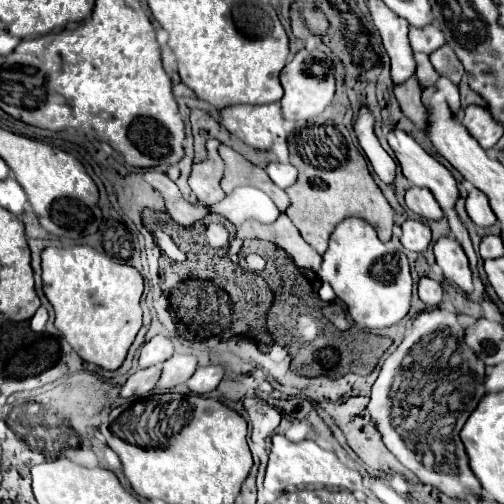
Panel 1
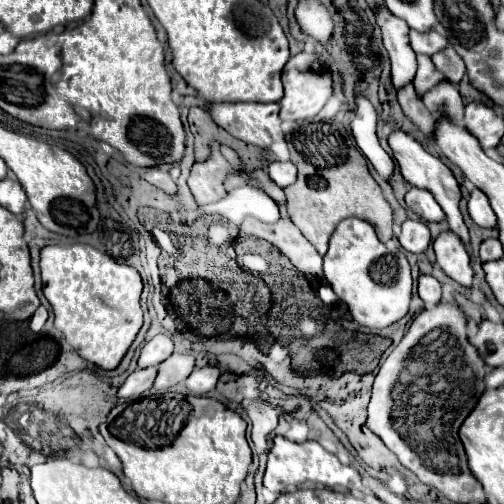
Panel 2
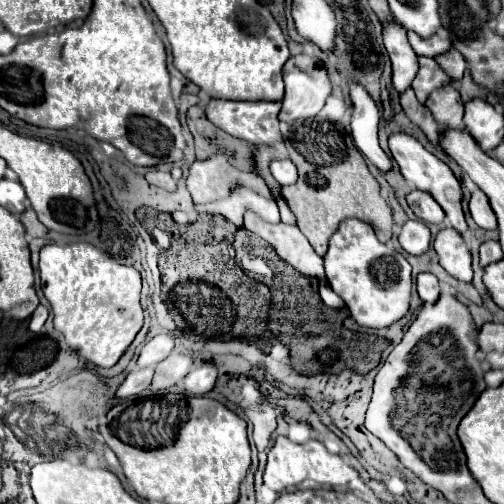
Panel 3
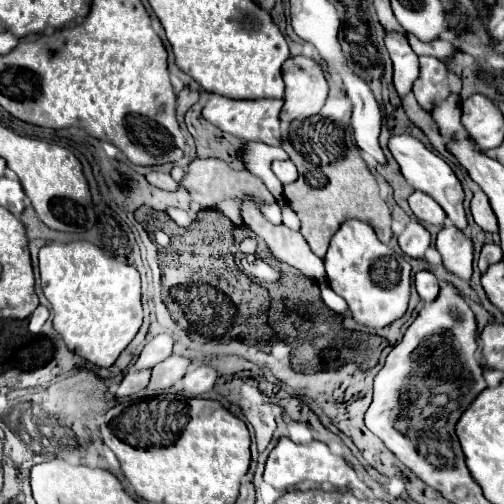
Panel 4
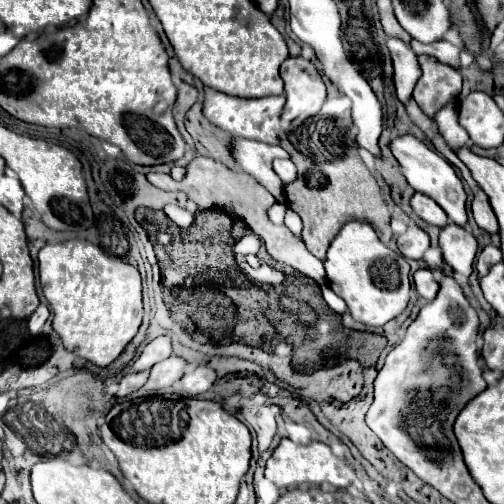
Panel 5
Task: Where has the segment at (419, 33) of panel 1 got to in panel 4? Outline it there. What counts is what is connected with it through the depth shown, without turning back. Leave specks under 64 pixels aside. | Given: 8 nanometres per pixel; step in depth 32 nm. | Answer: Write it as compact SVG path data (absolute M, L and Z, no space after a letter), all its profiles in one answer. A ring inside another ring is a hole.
M408 36L408 42L418 56L434 56L434 58L446 60L446 58L454 56L454 52L456 52L456 46L452 42L440 40L440 38L430 40L430 42L422 42L422 40L416 40L416 36Z

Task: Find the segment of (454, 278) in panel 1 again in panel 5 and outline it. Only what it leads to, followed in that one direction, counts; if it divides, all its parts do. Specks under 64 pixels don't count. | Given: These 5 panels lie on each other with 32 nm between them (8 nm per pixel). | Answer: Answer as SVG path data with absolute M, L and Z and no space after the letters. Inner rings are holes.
M448 224L440 230L438 246L442 258L452 272L468 278L472 274L472 262L476 256L476 238L456 224Z

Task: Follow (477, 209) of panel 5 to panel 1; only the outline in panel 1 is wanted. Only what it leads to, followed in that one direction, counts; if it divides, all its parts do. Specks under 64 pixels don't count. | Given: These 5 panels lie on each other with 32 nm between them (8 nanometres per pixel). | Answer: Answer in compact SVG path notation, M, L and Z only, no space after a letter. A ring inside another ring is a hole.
M470 188L468 196L466 196L466 212L470 216L470 220L478 226L492 226L496 224L496 216L488 204L488 198L476 190L476 188Z

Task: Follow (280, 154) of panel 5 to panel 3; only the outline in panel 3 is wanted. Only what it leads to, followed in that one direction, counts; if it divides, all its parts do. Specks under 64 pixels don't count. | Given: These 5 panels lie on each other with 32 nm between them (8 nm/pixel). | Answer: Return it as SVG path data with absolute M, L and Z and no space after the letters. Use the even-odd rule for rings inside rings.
M256 146L256 156L254 156L254 160L256 160L256 172L266 180L266 184L268 184L270 188L278 188L278 190L280 190L278 182L270 176L270 170L268 170L268 164L270 164L274 158L278 158L278 154L276 154L272 148L268 148L268 146Z

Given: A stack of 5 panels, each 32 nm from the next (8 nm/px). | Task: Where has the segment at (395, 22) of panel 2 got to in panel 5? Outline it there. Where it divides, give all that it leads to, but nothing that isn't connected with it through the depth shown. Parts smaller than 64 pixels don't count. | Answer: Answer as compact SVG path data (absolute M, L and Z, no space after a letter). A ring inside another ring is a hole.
M388 38L386 46L390 50L392 62L394 62L394 86L400 102L406 104L410 98L416 80L420 78L420 66L418 66L418 56L412 52L410 46L406 46L398 38Z

